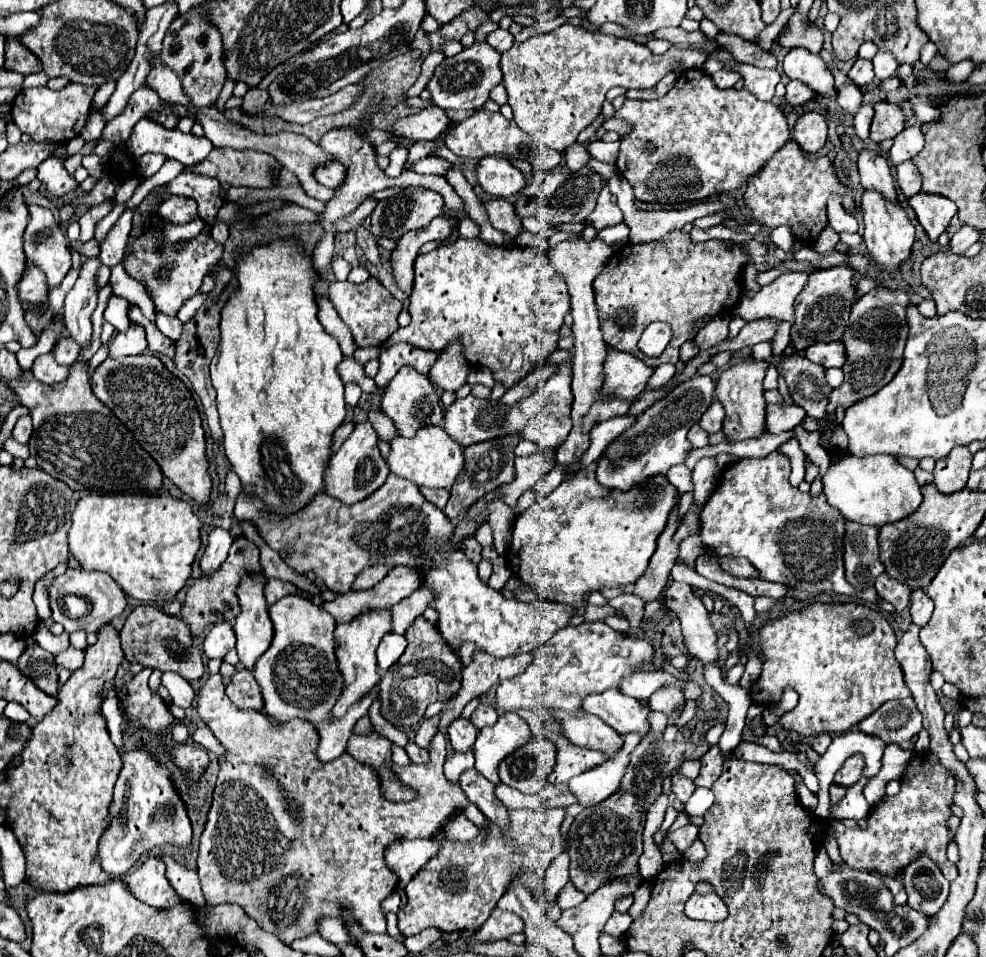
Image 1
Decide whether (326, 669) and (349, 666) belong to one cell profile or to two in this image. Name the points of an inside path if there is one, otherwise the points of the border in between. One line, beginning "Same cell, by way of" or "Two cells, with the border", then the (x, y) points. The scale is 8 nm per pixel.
Two cells, with the border (335, 629), (333, 633), (335, 655), (338, 670), (343, 678), (343, 688), (332, 709)

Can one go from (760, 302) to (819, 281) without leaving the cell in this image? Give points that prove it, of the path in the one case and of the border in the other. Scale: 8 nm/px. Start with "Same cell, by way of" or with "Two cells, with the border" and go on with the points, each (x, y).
Two cells, with the border (793, 326), (795, 324), (794, 304), (796, 298), (798, 297), (798, 294), (801, 294), (801, 291), (804, 289), (804, 286), (806, 285), (809, 273)

